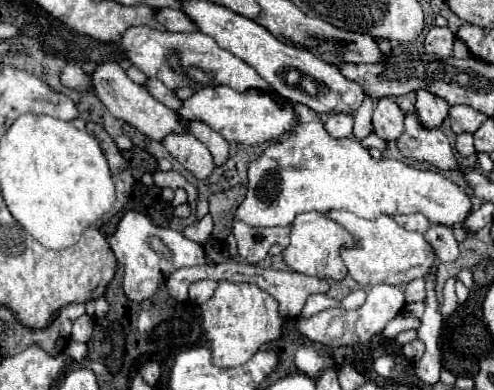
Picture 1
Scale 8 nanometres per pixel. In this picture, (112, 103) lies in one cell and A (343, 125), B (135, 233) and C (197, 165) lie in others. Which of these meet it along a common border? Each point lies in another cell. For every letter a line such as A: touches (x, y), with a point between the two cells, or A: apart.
A: apart
B: apart
C: touches (172, 132)

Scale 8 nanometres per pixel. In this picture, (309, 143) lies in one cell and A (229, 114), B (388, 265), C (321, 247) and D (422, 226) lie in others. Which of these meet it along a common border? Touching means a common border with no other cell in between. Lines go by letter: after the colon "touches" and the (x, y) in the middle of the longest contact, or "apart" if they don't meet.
A: touches (293, 127)
B: touches (360, 216)
C: touches (306, 212)
D: touches (415, 213)

